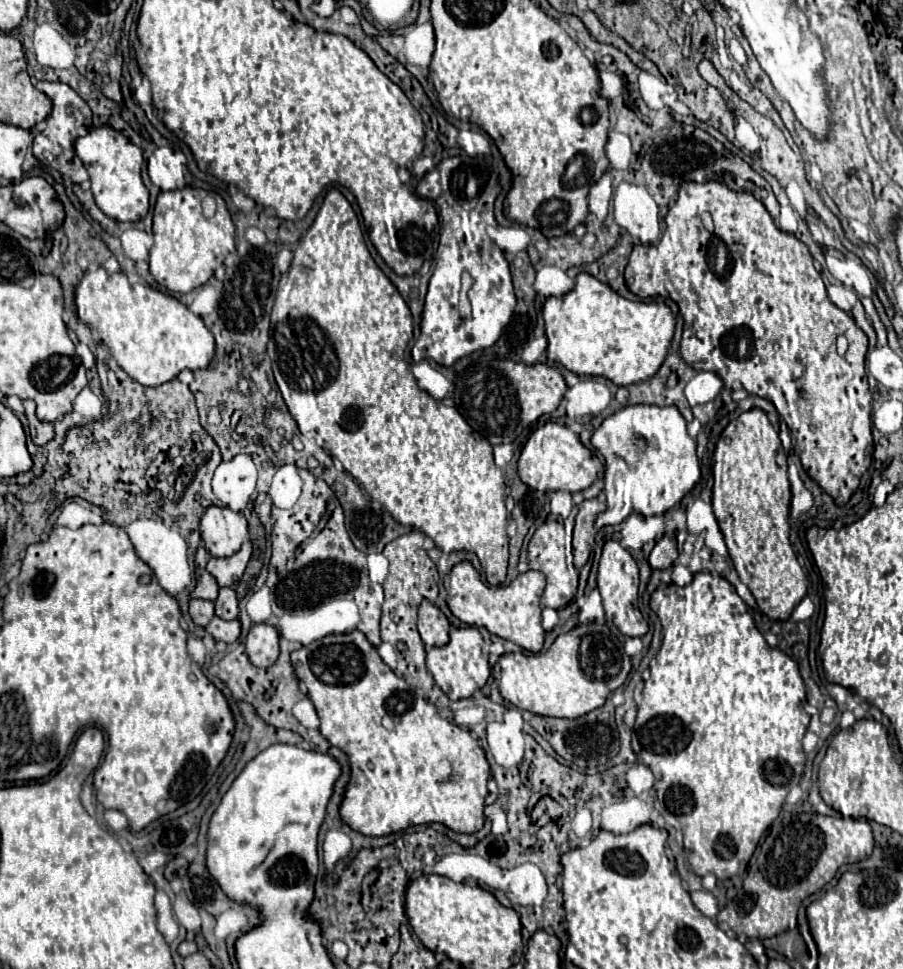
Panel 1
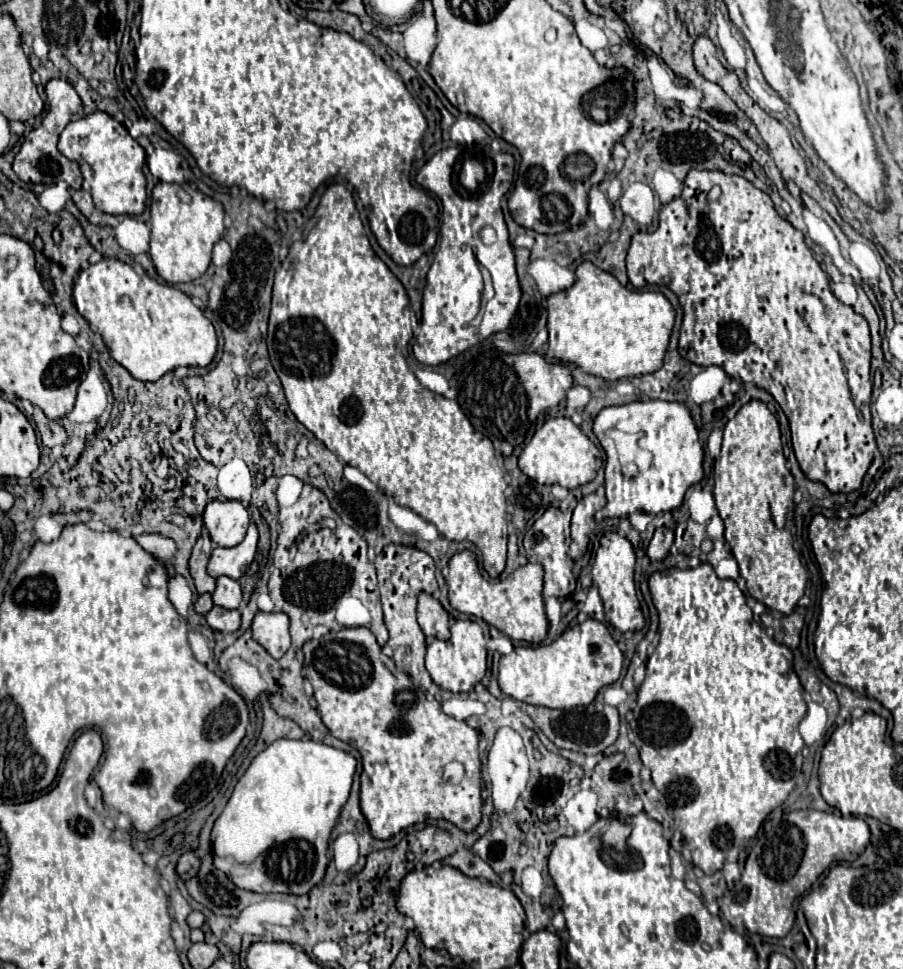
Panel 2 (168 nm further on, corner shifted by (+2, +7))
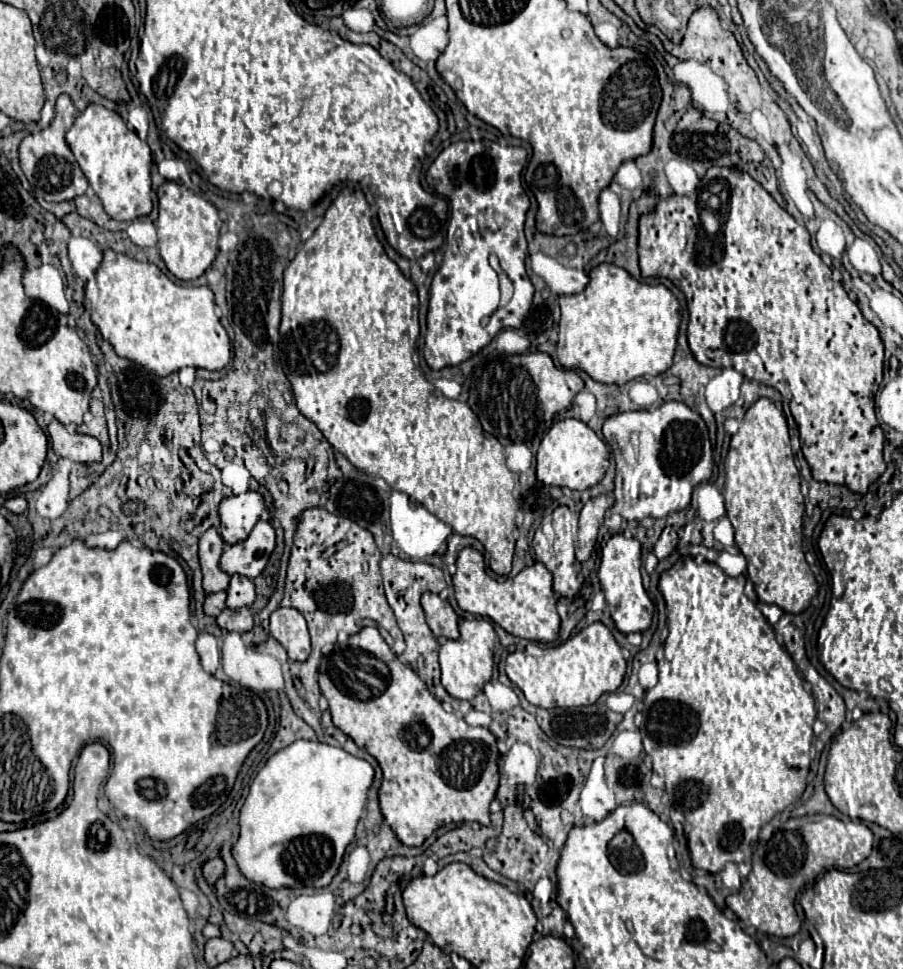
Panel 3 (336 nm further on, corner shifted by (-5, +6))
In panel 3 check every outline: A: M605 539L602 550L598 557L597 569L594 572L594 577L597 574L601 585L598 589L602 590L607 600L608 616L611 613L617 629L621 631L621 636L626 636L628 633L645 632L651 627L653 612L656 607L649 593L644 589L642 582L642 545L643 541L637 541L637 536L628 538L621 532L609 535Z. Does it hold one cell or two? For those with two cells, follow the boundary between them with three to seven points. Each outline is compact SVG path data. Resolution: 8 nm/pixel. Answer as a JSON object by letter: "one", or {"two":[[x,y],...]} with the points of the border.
{"A":"one"}

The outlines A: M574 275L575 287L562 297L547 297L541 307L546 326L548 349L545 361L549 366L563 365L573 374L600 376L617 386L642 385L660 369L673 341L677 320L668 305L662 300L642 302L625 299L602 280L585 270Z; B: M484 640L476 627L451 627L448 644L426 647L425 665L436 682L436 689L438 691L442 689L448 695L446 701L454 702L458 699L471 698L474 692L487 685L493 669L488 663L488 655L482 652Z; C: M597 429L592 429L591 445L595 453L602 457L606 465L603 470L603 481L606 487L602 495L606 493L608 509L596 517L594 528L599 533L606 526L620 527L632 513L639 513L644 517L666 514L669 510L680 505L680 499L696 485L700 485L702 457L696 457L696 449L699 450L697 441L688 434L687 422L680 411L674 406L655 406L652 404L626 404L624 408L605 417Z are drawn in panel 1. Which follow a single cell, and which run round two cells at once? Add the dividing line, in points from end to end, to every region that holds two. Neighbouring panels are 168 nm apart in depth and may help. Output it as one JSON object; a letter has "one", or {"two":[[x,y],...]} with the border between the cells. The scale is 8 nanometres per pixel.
{"A":"one","B":"one","C":"one"}

